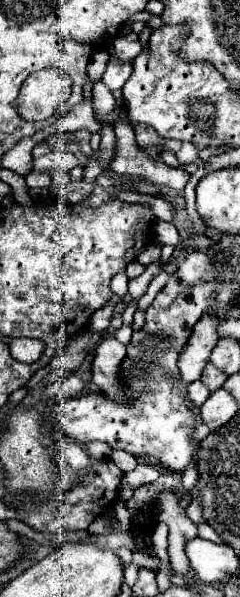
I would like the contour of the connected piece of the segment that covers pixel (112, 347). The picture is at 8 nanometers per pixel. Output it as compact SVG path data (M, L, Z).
M104 336L98 344L92 362L92 382L108 396L118 394L118 368L124 360L126 346L114 336Z

